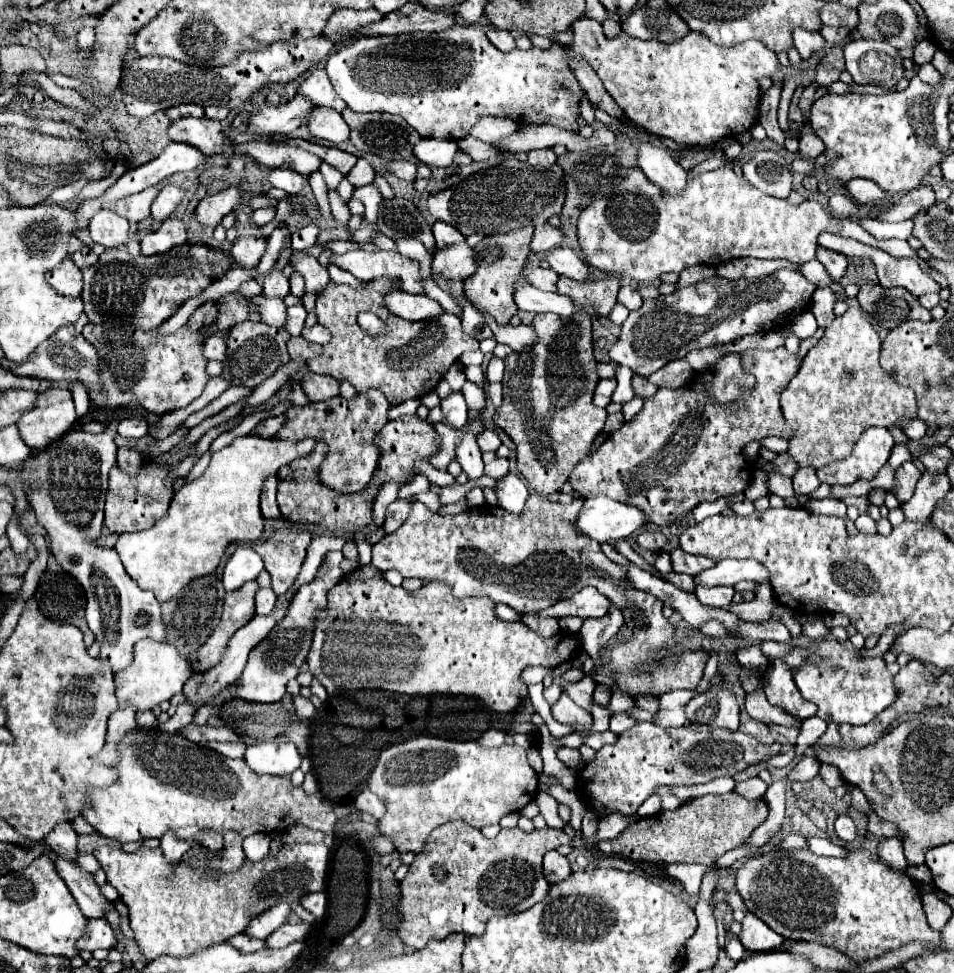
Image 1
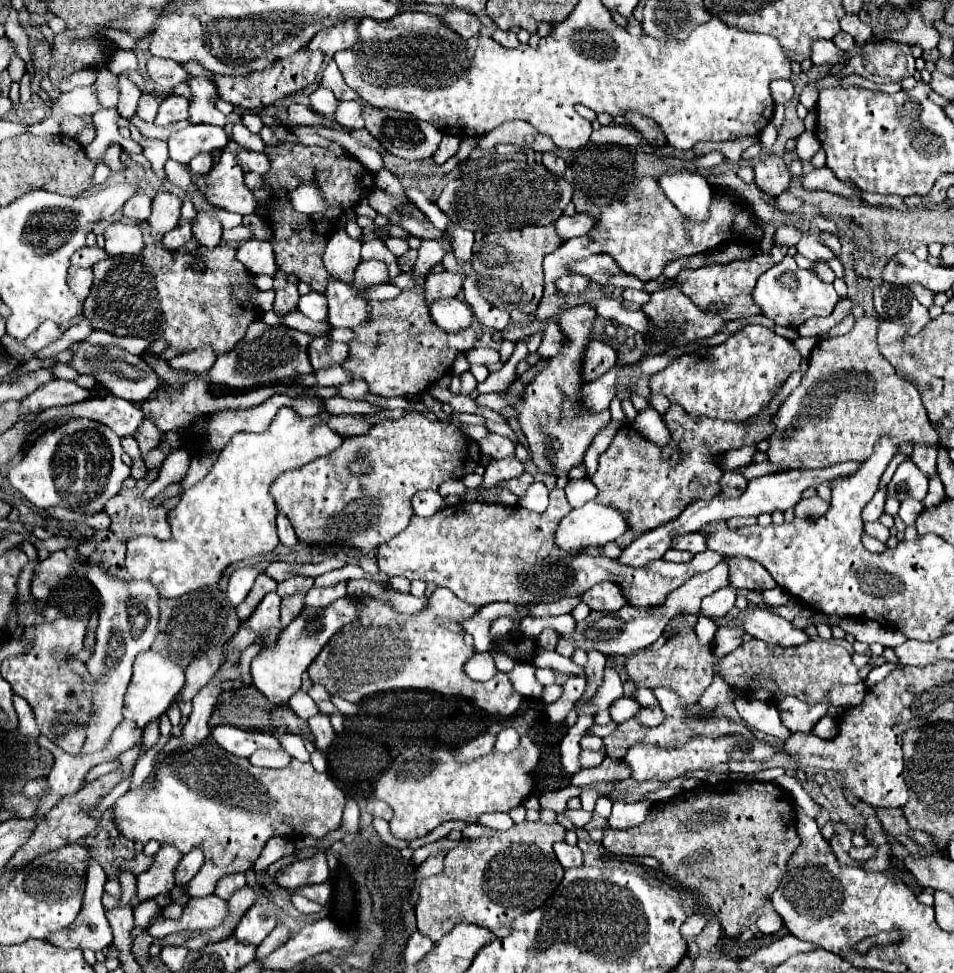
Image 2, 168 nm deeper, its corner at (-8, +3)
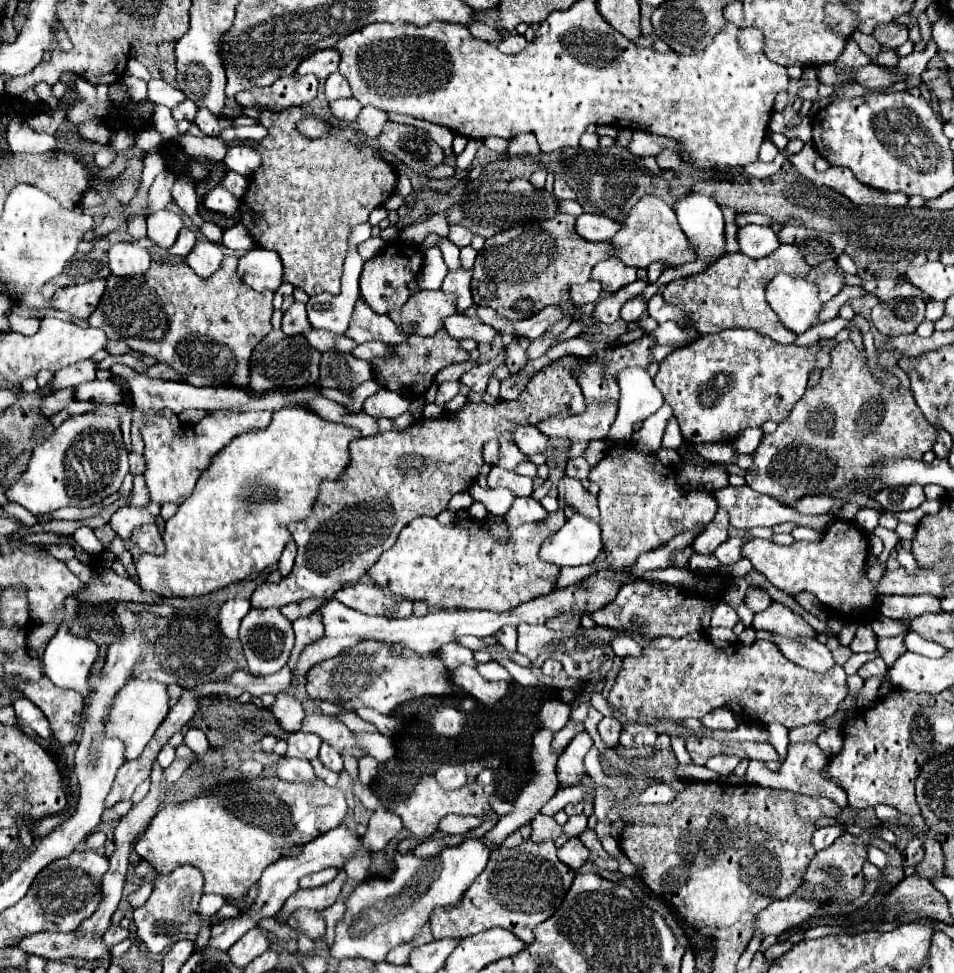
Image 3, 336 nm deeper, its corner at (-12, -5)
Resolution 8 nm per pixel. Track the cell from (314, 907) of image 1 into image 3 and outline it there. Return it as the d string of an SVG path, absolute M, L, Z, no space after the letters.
M340 870L338 872L338 876L332 880L332 882L328 882L326 886L320 886L320 888L310 888L310 890L296 890L288 900L286 900L286 904L282 906L282 910L276 914L276 922L280 922L280 924L284 924L286 922L286 918L294 912L294 910L298 910L298 908L314 908L314 910L324 910L324 908L328 908L328 906L332 906L334 902L336 902L336 898L340 896L340 892L342 892L342 886L344 886L344 882L346 882L346 872L344 870Z

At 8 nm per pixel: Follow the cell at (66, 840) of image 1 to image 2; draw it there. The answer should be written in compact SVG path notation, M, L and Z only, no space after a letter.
M90 858L90 862L86 864L86 890L84 890L84 904L82 904L82 910L76 918L76 922L62 930L62 932L56 932L52 934L46 942L50 942L52 946L58 946L58 948L64 948L64 950L72 950L72 948L78 948L78 950L104 950L112 944L112 930L108 926L108 920L104 916L104 906L100 902L102 898L102 892L104 892L104 884L106 884L106 872L102 870L102 866Z

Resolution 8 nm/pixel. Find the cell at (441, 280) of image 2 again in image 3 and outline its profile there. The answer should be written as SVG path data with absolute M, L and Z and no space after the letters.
M420 290L402 306L400 326L406 334L430 336L436 334L444 326L442 320L454 312L454 294L442 290Z

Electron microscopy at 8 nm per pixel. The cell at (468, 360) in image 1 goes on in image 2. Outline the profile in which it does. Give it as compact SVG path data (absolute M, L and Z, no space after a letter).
M476 346L472 350L466 352L466 358L470 364L482 364L482 366L488 366L488 364L494 364L498 362L498 350L494 348L486 348L486 346Z

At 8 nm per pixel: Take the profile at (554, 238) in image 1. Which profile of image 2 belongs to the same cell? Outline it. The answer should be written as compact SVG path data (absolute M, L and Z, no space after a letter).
M574 214L574 216L560 216L554 222L554 226L556 226L556 234L566 242L570 238L586 234L594 226L594 222L596 220L586 214Z

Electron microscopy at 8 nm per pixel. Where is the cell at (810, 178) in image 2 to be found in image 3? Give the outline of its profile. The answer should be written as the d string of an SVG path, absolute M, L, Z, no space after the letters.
M832 166L828 172L818 174L818 184L826 184L832 190L846 194L854 204L868 204L868 206L906 206L908 196L906 194L882 194L880 190L868 190L868 186L862 186L848 168L836 168Z

